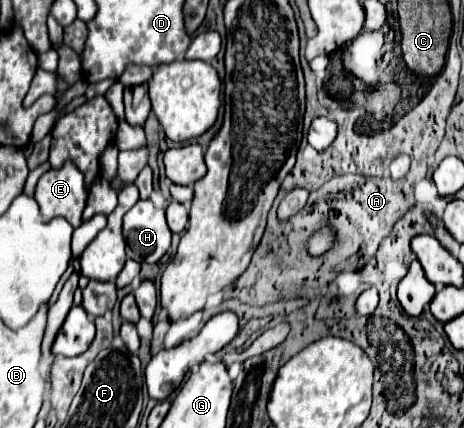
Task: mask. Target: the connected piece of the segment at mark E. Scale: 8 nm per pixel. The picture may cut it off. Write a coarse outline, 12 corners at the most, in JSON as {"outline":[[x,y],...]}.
{"outline":[[71,159],[41,175],[33,197],[45,221],[83,223],[83,175]]}

